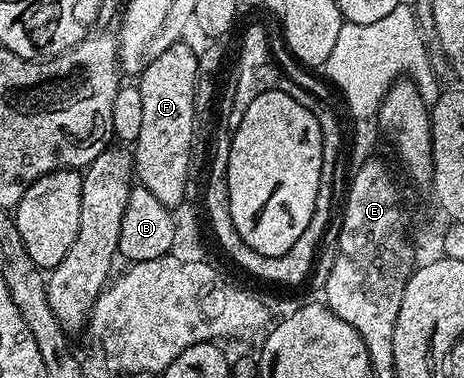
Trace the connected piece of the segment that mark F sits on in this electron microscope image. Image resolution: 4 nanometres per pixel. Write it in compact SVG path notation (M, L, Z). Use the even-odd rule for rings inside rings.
M174 43L151 61L138 76L142 95L142 129L138 132L132 151L134 175L139 186L150 189L150 193L154 193L154 197L158 197L158 201L162 201L162 205L169 209L176 209L188 191L188 170L192 167L192 138L196 135L196 79L200 75L200 61L197 52L192 52L185 43Z

